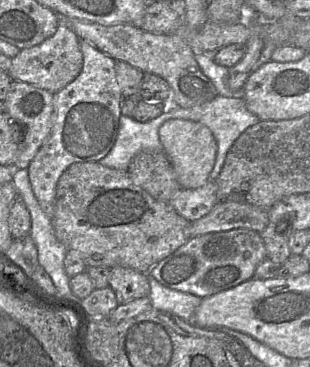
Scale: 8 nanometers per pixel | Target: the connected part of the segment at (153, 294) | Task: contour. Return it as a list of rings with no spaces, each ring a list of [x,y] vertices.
[[[149,276],[149,298],[152,308],[174,314],[188,323],[194,323],[194,316],[202,298],[170,289]]]

